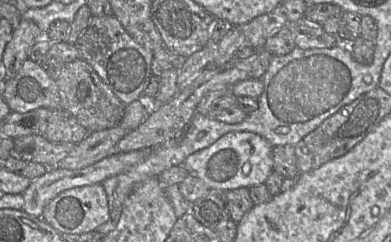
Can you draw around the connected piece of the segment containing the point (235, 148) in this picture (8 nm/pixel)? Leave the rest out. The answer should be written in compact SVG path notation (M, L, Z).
M229 132L209 147L186 158L183 165L190 174L201 178L210 188L230 190L264 183L274 170L273 147L265 138L253 132Z

